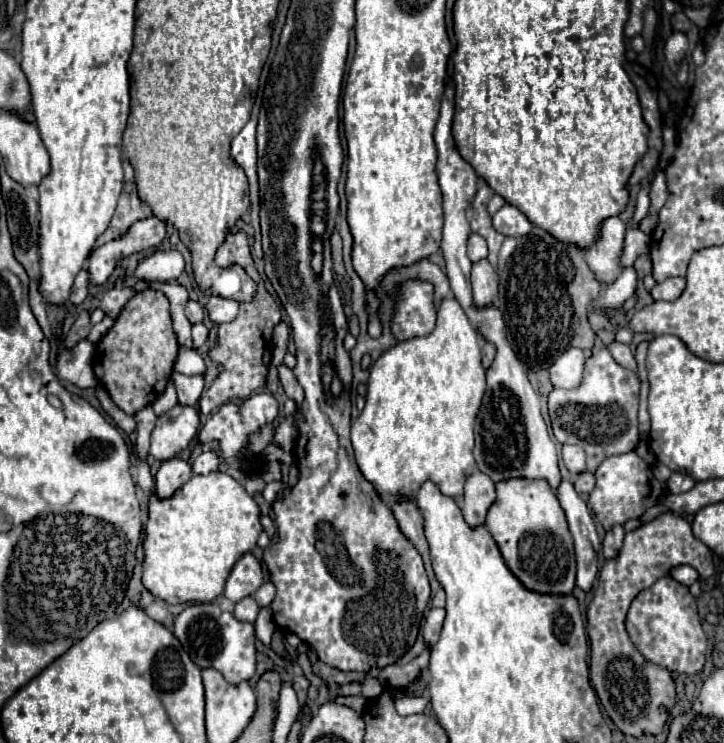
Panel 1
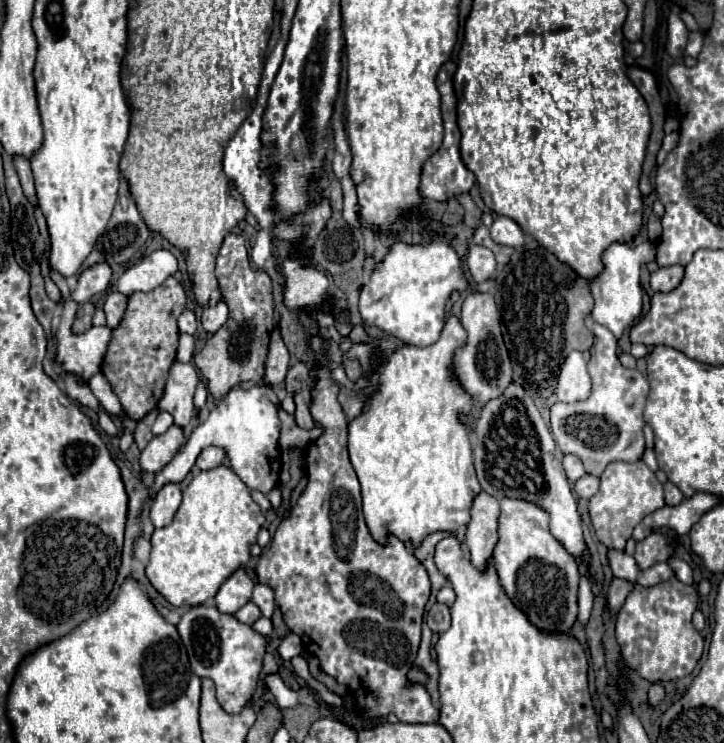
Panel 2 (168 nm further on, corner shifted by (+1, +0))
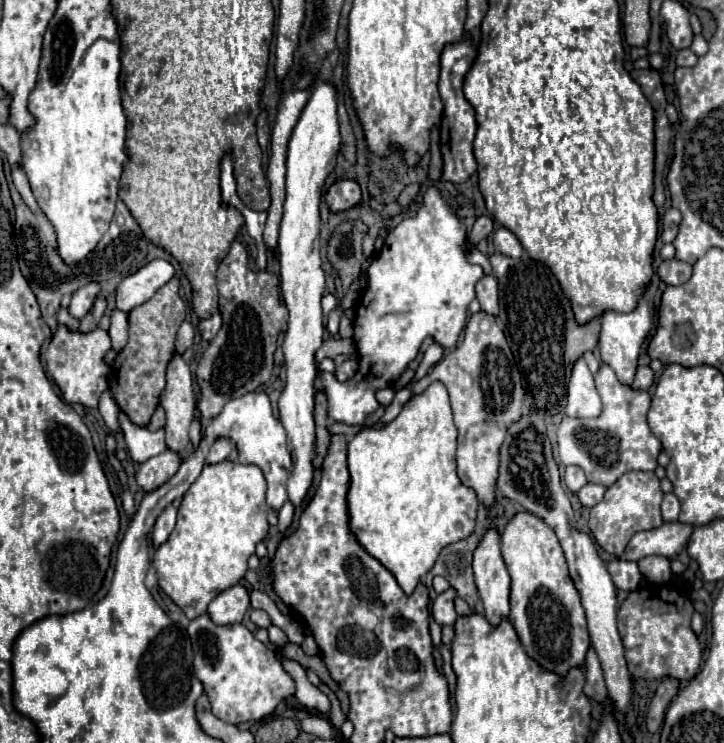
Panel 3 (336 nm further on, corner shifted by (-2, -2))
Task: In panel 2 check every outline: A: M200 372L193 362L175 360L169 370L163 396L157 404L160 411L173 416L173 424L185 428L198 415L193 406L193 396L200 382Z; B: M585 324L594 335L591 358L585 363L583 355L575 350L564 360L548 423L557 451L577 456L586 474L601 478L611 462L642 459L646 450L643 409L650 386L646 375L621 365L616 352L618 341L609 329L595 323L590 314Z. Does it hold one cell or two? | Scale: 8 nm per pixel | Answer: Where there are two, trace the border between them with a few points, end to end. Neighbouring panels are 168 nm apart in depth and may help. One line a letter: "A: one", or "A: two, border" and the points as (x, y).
A: one
B: two, border (588, 363), (587, 371), (591, 381), (588, 396), (584, 400), (570, 403), (555, 401)

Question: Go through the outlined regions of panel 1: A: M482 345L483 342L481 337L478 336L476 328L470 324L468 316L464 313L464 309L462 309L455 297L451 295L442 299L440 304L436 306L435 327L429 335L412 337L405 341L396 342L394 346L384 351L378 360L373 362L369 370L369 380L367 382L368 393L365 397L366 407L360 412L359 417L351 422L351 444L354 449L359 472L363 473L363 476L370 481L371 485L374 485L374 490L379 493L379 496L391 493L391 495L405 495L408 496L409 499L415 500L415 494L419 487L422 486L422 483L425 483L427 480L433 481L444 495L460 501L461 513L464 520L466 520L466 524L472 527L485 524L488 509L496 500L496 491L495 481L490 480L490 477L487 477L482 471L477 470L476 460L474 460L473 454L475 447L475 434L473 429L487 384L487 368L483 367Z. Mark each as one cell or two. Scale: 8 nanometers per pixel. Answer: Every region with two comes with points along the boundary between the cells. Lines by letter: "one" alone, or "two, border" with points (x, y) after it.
A: two, border (476, 470), (465, 479), (460, 500)

